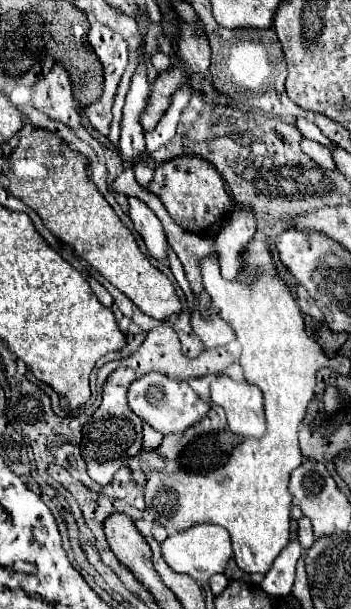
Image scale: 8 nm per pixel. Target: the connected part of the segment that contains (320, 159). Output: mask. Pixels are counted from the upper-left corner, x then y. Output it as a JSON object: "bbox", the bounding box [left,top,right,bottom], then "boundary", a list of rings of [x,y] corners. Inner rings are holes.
{"bbox":[301,139,335,171],"boundary":[[[303,139],[303,141],[301,141],[301,149],[303,149],[303,153],[309,155],[319,167],[329,169],[329,171],[335,169],[335,161],[333,161],[333,157],[331,157],[331,149],[329,149],[329,147],[325,147],[325,145],[317,143],[317,141],[311,141],[311,139]]]}

